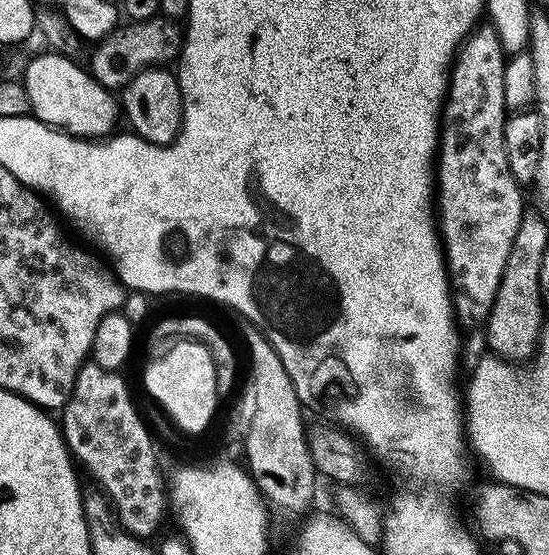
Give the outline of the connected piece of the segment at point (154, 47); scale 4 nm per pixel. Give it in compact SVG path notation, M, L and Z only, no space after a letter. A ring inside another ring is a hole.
M165 17L145 19L142 23L123 22L112 33L93 44L94 52L91 55L89 52L88 55L90 76L110 92L117 92L126 86L131 77L140 73L143 67L161 67L169 64L169 59L177 60L182 50L183 38L183 28L175 20Z

